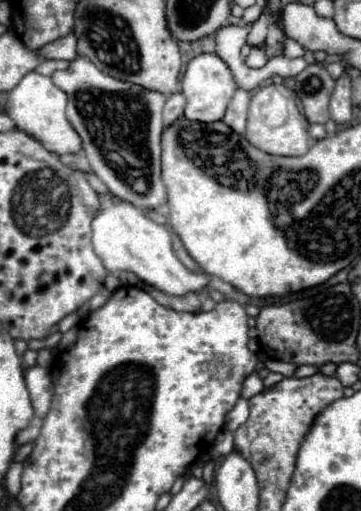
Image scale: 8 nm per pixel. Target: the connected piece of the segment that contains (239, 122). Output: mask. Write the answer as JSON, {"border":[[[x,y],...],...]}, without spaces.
{"border":[[[242,88],[236,90],[232,102],[228,104],[228,110],[222,118],[224,124],[228,124],[234,132],[244,134],[246,128],[246,112],[248,112],[248,102],[250,102],[250,92],[244,92]]]}

